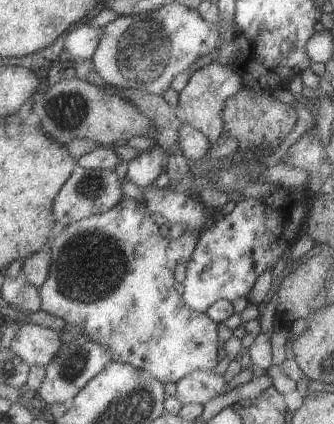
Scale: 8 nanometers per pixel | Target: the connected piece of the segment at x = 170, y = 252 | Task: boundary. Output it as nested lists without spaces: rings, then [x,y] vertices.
[[[123,197],[112,210],[89,216],[64,228],[51,240],[51,273],[39,288],[43,300],[41,310],[78,326],[84,334],[102,343],[114,361],[152,373],[163,383],[177,383],[195,370],[212,371],[218,366],[223,355],[218,341],[220,326],[207,312],[190,308],[183,295],[176,290],[176,266],[187,264],[192,258],[199,241],[197,234],[182,230],[162,236],[152,214],[146,203]]]

